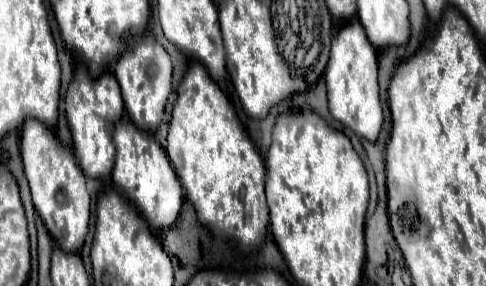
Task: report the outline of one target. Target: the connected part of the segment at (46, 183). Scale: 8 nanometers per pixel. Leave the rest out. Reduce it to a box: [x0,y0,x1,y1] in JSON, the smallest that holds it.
[20,121,90,251]

